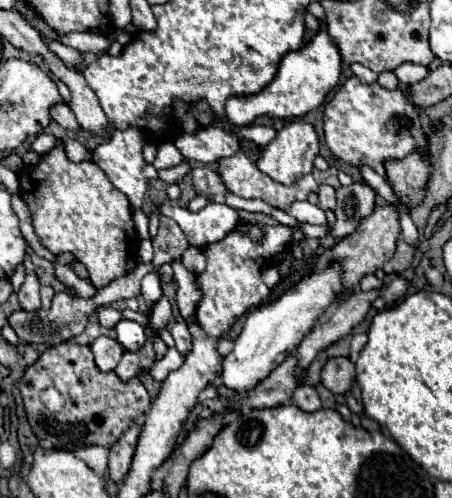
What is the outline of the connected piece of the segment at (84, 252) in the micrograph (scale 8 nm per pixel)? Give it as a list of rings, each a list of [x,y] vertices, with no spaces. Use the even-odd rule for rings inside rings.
[[[59,142],[35,166],[23,166],[17,176],[21,192],[31,190],[31,194],[19,196],[29,206],[33,228],[41,244],[53,254],[73,254],[87,268],[91,284],[103,288],[137,266],[139,236],[135,232],[129,200],[113,188],[97,164],[71,162],[63,142]]]

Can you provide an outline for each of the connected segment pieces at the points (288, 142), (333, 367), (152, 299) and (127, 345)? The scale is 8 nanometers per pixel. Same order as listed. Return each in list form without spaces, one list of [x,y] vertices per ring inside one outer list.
[[[295,120],[287,126],[283,126],[277,136],[267,144],[267,146],[255,146],[251,140],[241,138],[241,150],[249,154],[249,158],[255,162],[255,166],[265,172],[269,178],[273,178],[279,184],[295,184],[297,180],[301,180],[301,176],[309,174],[313,170],[313,160],[319,152],[319,138],[313,130],[311,124],[303,122],[303,120]]]
[[[347,356],[329,358],[321,370],[321,382],[333,394],[345,394],[355,380],[355,364]]]
[[[149,272],[141,280],[141,296],[145,298],[147,306],[155,306],[155,302],[159,302],[159,298],[161,298],[161,284],[159,284],[157,272]]]
[[[119,320],[115,326],[115,334],[117,334],[117,342],[129,352],[139,352],[147,342],[145,330],[139,322]]]

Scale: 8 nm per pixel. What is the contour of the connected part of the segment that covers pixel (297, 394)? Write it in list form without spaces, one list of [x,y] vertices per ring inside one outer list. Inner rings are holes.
[[[299,384],[293,392],[293,404],[297,404],[301,410],[305,412],[315,412],[321,408],[321,400],[319,400],[319,394],[313,386],[307,386],[307,384]]]

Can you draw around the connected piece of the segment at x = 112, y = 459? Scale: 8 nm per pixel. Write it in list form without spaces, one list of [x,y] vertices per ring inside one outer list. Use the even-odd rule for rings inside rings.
[[[133,426],[129,428],[121,440],[117,440],[111,448],[111,454],[109,454],[109,472],[111,472],[111,478],[115,482],[123,480],[131,468],[131,462],[133,462],[133,452],[137,448],[137,436],[141,436],[141,426]]]

